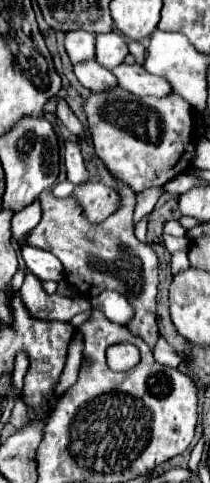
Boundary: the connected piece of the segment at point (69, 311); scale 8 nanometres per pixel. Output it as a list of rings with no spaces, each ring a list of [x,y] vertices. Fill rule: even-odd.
[[[28,273],[24,279],[24,285],[20,289],[22,303],[30,317],[40,321],[70,321],[76,313],[84,313],[90,307],[90,301],[86,297],[60,297],[60,295],[48,295],[42,289],[42,283]]]

